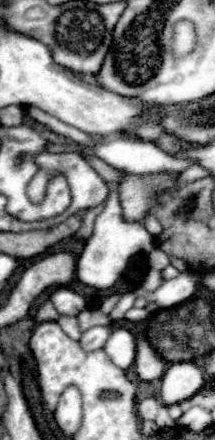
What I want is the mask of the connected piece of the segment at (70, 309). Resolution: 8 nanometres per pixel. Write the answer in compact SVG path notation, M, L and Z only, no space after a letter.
M61 286L57 288L53 294L51 294L51 302L55 304L55 310L59 314L65 314L65 316L77 316L81 310L85 310L87 302L83 296L79 296L77 292Z

